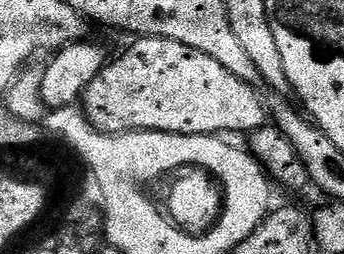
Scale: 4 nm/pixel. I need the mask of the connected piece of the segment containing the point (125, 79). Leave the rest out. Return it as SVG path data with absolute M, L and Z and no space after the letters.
M143 36L132 42L134 44L118 60L110 59L95 82L87 86L83 97L83 111L94 128L110 134L170 132L180 136L211 136L229 134L225 132L248 134L256 128L262 128L267 122L267 104L265 108L257 93L258 89L231 74L227 66L219 66L215 58L199 50L191 50L191 46L183 46L183 42L167 38Z

